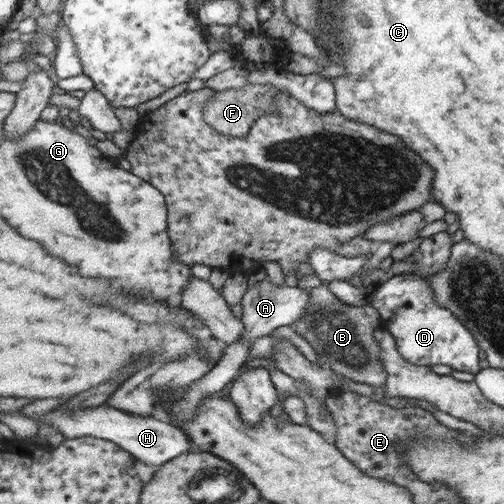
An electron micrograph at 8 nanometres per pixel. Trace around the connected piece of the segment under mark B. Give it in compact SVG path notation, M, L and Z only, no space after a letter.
M319 286L308 290L311 294L311 305L304 308L304 317L292 324L292 330L304 338L317 354L325 358L329 368L344 378L363 382L373 388L383 385L386 370L383 370L378 357L379 345L371 337L374 328L380 326L378 313L368 302L358 308L343 304L328 287Z

